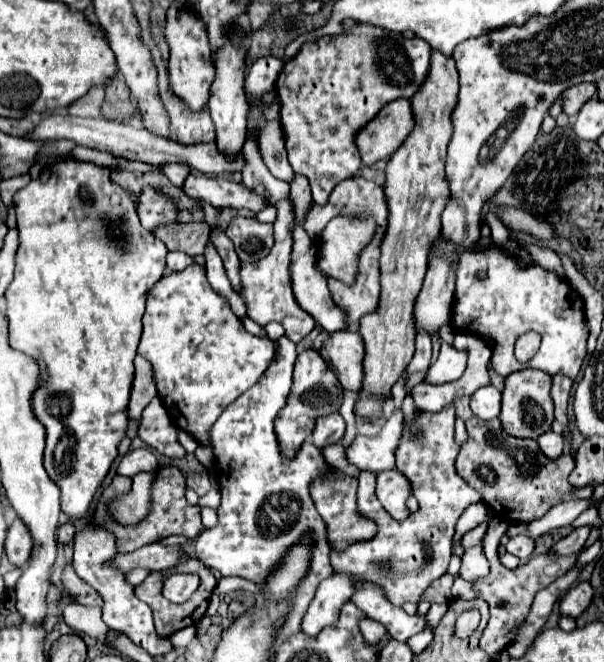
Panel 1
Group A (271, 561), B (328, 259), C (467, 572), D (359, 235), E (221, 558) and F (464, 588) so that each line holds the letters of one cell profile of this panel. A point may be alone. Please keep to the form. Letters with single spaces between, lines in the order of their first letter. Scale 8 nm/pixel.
A E
B D
C
F

